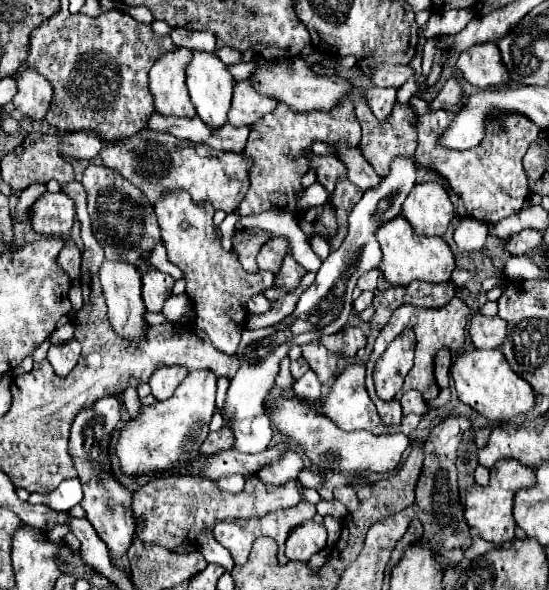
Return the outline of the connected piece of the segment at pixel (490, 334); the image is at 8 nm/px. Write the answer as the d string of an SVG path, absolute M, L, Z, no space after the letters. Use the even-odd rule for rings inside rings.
M472 314L468 322L468 336L476 348L498 348L506 338L508 324L500 316L484 316Z

